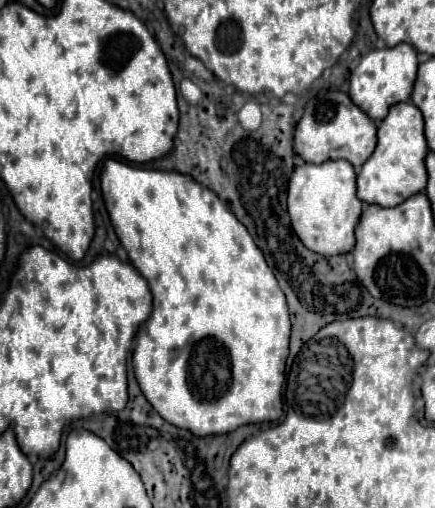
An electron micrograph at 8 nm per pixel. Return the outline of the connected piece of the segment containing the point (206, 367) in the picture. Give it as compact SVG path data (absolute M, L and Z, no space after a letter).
M109 158L101 172L101 192L111 216L113 228L117 238L121 240L123 248L129 254L131 264L139 270L139 274L149 282L153 292L153 314L147 322L139 326L137 332L137 346L133 352L133 368L139 388L143 390L149 404L155 412L177 428L187 428L195 436L209 436L209 434L229 434L245 424L261 424L261 422L275 422L283 414L283 400L281 400L281 386L285 382L285 362L289 356L289 310L283 292L279 290L277 278L267 266L261 250L255 246L253 238L247 234L247 228L231 214L231 210L217 198L215 192L199 186L193 178L187 178L179 172L161 172L161 170L145 170L137 166L129 166L127 162Z

